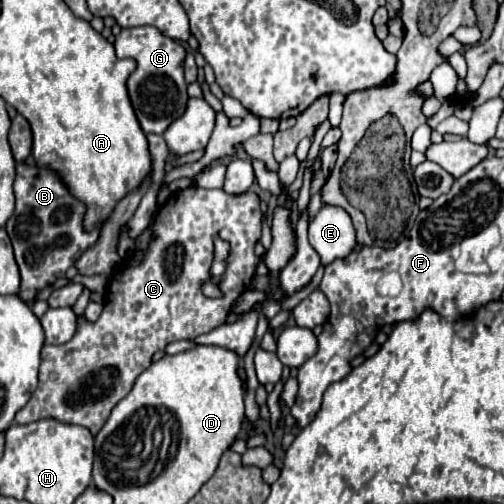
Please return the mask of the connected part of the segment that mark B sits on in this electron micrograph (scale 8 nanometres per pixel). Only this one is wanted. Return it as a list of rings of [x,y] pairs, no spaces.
[[[17,164],[17,178],[13,184],[17,206],[13,216],[7,220],[7,234],[15,248],[15,260],[21,270],[21,292],[23,302],[33,304],[35,294],[55,280],[63,278],[65,270],[73,266],[77,256],[97,242],[99,230],[85,232],[81,222],[85,206],[73,198],[61,178],[47,168]]]

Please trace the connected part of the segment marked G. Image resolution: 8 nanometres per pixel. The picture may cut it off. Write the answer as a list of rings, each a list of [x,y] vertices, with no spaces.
[[[135,26],[123,28],[115,38],[117,58],[133,58],[137,62],[137,70],[129,76],[127,88],[135,108],[135,114],[145,132],[163,134],[187,108],[187,84],[183,80],[183,60],[185,48],[173,40],[163,36],[155,26]]]

